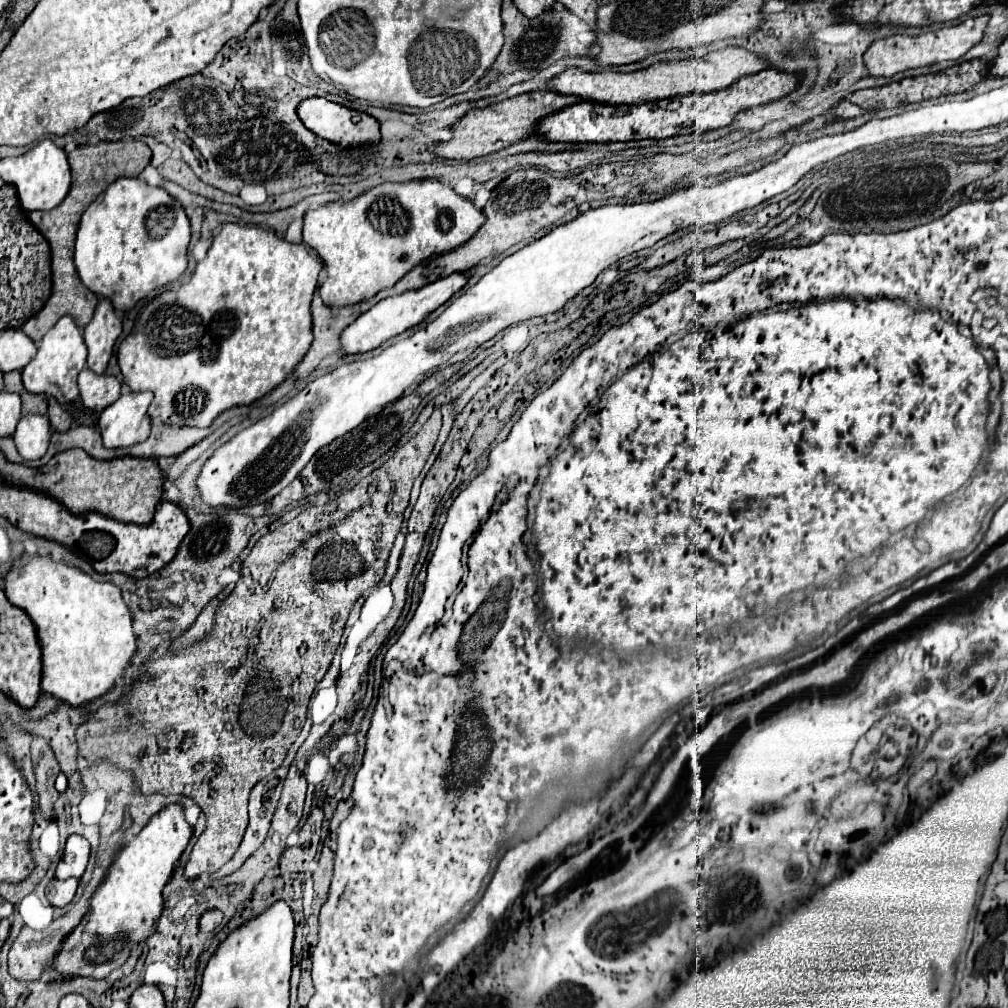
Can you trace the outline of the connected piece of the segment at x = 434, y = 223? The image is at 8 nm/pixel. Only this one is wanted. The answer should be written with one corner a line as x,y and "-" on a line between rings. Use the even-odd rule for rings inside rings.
421,179
405,183
387,181
365,191
353,201
325,203
317,209
307,211
303,225
303,243
315,249
325,263
327,277
319,287
319,295
325,301
325,305
347,307
375,297
381,289
397,283
403,275
407,275
413,267
417,267
425,259
453,251
455,247
463,245
479,231
483,223
485,223
483,211
475,209
475,205
469,199
457,195
451,187
447,187
437,179

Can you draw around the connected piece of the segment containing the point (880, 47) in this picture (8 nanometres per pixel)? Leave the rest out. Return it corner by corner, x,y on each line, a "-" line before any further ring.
981,15
981,17
965,19
959,25
943,27
939,31
923,33
923,35
917,35
917,37
911,37
911,35
891,35
887,39
875,41
867,49
863,59
865,59
865,65
869,69
869,75
873,75
873,77
891,77
891,75
901,73
905,69
933,65
933,63
939,63
939,61
957,61
973,45
977,45
983,39
983,31
985,31
987,23
989,23
989,15

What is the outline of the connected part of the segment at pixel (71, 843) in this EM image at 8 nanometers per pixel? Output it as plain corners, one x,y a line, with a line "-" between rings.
71,835
67,839
67,845
63,849
63,857
57,865
55,877
57,879
69,879
69,877
81,877
89,861
89,841
81,835

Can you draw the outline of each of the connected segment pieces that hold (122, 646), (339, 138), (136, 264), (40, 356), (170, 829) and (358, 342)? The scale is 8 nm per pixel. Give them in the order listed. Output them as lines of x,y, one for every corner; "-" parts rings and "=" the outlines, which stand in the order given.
23,553
13,561
5,575
5,595
15,607
21,607
35,625
41,645
41,691
51,693
69,705
81,705
105,695
117,679
123,677
137,649
137,637
131,627
131,611
125,605
119,587
113,583
99,583
81,569
63,561
57,563
49,555
=
311,97
309,101
301,101
297,113
307,129
311,129
315,135
319,135
335,145
361,147
361,145
373,145
373,143
381,141
379,121
375,117
361,113
361,111
355,111
355,109
349,109
349,107
343,107
343,105
337,105
337,103
331,103
327,99
=
117,179
115,183
111,183
89,207
87,211
83,213
83,219
79,223
79,231
77,231
77,241
75,241
75,267
77,267
77,273
81,277
81,281
87,285
87,289
91,289
93,293
97,295
103,295
103,297
109,297
113,301
113,307
117,311
129,311
139,299
143,299
149,291
157,289
157,287
163,287
171,281
175,281
185,269
187,269
187,249
189,249
189,239
191,239
191,225
189,225
189,219
185,215
185,209
181,207
181,203
177,203
165,189
161,187
151,187
147,185
145,181
141,179
=
61,317
55,327
51,327
45,337
39,343
39,351
35,359
21,371
23,375
23,385
29,393
45,393
55,397
61,405
71,403
77,399
79,389
77,389
77,375
87,363
87,349
83,343
83,333
75,325
71,317
=
167,805
161,813
157,813
139,835
135,835
127,845
121,847
117,857
113,859
107,877
101,881
101,885
95,889
89,911
81,919
81,923
65,937
59,953
53,957
51,965
45,967
45,971
57,971
59,975
79,975
79,977
93,977
93,979
105,979
113,969
117,969
121,963
127,961
131,947
145,941
151,931
155,929
155,923
159,921
159,915
163,911
163,897
161,891
171,879
171,873
187,847
189,839
193,835
193,827
185,821
181,805
=
457,271
457,273
451,273
449,277
437,279
433,283
427,283
421,289
407,291
407,293
397,295
397,297
389,297
389,299
379,301
375,307
371,307
367,313
363,313
355,323
351,323
343,331
343,335
341,335
341,347
343,347
345,355
367,353
367,351
379,347
381,343
385,343
387,339
403,333
405,329
419,325
429,313
433,313
437,307
441,307
445,301
449,301
449,297
453,293
457,293
467,283
467,279
469,279
467,271
461,271
461,273

